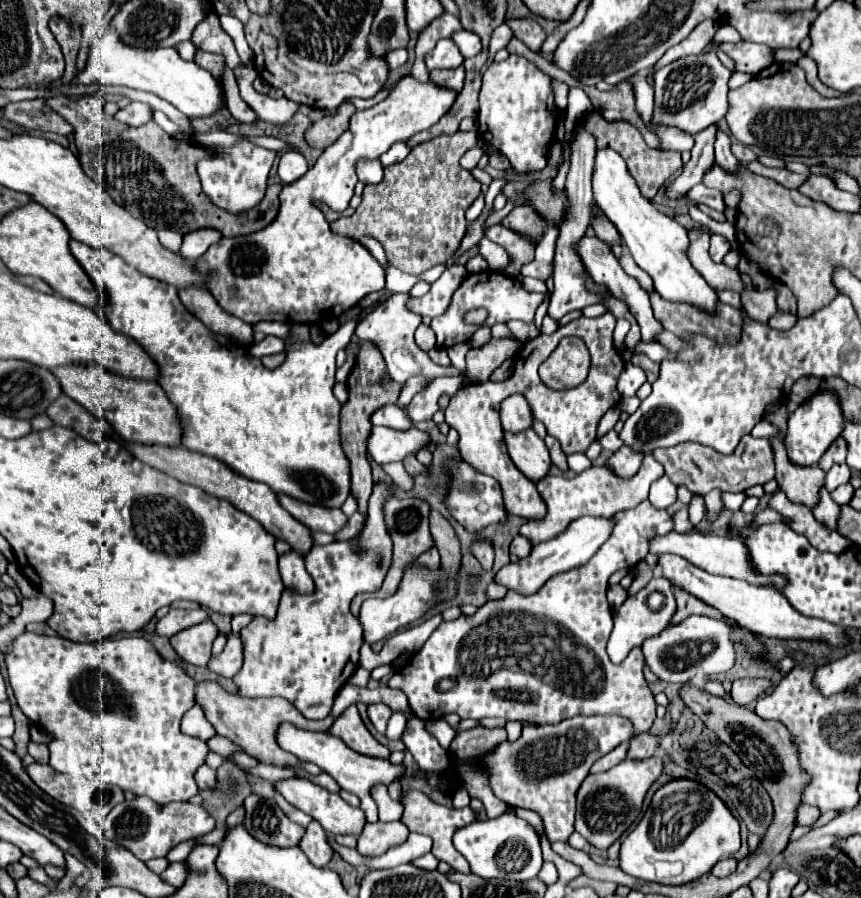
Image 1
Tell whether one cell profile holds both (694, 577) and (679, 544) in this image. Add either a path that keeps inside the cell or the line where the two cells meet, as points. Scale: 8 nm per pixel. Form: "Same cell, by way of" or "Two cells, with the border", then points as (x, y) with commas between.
Two cells, with the border (657, 555), (665, 553), (675, 554), (684, 557), (693, 565), (705, 569), (706, 572), (734, 577), (738, 580), (748, 581), (753, 585), (764, 586)

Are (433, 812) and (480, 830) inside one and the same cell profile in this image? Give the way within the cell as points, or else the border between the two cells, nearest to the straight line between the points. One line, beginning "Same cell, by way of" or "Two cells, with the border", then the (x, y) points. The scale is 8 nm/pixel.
Two cells, with the border (471, 873), (469, 862), (455, 849), (453, 837), (459, 829), (465, 828), (476, 820)

